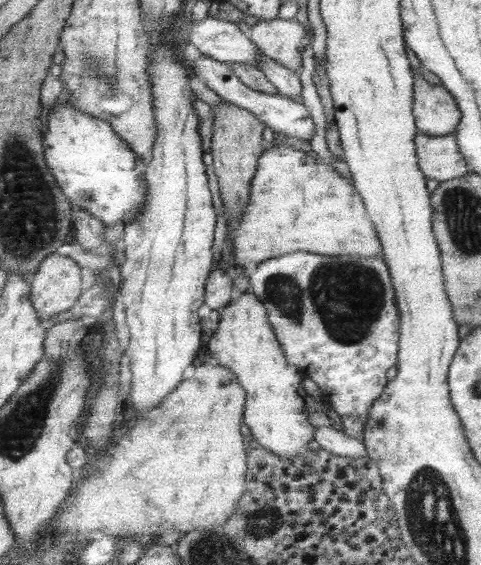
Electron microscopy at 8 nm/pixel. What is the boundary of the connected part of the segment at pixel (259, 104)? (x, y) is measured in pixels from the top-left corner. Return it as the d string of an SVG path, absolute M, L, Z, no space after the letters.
M202 55L190 64L189 68L193 75L204 78L205 84L213 90L222 100L245 108L253 112L260 120L263 120L274 133L283 133L290 138L299 138L309 141L314 136L314 120L312 114L304 104L295 102L282 95L266 94L250 88L240 80L234 72L233 63L214 60L212 57Z

